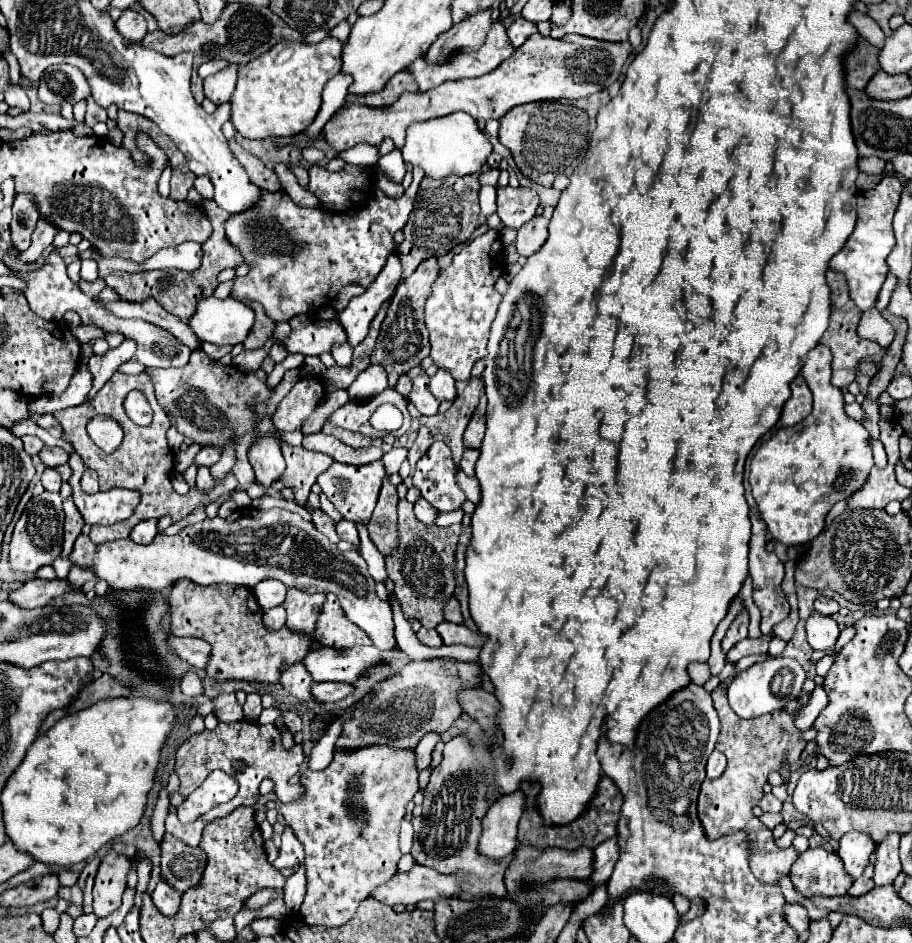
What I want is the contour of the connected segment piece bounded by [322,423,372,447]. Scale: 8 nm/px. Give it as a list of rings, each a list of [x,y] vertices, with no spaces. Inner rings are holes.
[[[328,423],[324,425],[322,431],[328,433],[328,435],[338,437],[340,441],[344,441],[350,447],[368,447],[368,445],[372,445],[372,439],[368,439],[368,435],[360,435],[360,433],[354,433],[354,431],[344,431],[344,429],[328,425]]]

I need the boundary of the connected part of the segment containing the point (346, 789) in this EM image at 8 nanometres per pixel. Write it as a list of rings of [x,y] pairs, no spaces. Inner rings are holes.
[[[384,745],[360,747],[360,751],[346,751],[344,755],[336,751],[332,763],[326,769],[322,771],[306,769],[302,773],[300,783],[306,787],[304,799],[280,805],[286,823],[300,839],[306,853],[304,863],[306,863],[308,891],[300,907],[300,917],[310,925],[342,927],[354,917],[360,903],[368,899],[376,887],[388,883],[388,879],[392,879],[392,875],[398,873],[398,861],[402,857],[398,845],[400,823],[404,821],[406,805],[420,791],[416,751],[384,747]]]

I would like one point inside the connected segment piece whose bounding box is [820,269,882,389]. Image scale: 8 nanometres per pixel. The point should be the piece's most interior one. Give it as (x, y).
(848, 348)

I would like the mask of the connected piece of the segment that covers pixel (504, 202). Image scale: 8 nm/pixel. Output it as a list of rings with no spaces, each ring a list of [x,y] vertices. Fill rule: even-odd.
[[[496,185],[496,199],[498,199],[498,215],[506,227],[520,229],[526,221],[530,221],[538,207],[538,195],[532,187],[518,187],[512,189],[510,185],[500,187]]]

